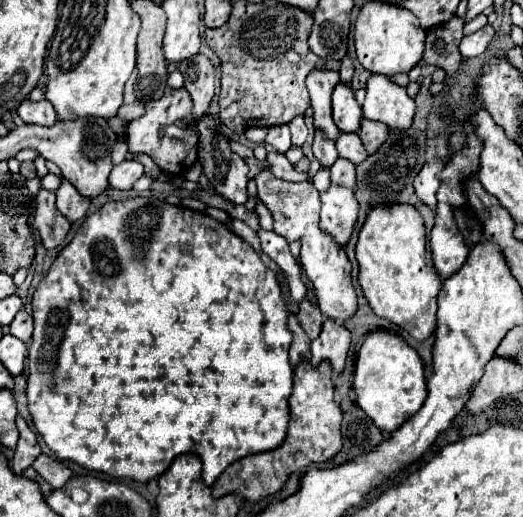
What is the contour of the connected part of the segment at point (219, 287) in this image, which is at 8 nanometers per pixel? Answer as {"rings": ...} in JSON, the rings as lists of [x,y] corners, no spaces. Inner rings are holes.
{"rings":[[[133,196],[127,200],[103,204],[97,212],[87,216],[75,238],[59,252],[47,276],[39,282],[33,294],[33,320],[35,330],[29,346],[27,374],[29,412],[37,432],[61,460],[73,460],[87,470],[99,470],[111,476],[147,482],[153,476],[165,472],[175,456],[193,452],[201,456],[203,480],[213,484],[213,480],[231,462],[247,454],[273,450],[287,434],[287,398],[293,384],[293,368],[289,364],[291,336],[285,330],[287,316],[281,304],[281,290],[277,288],[275,272],[261,262],[259,254],[243,238],[233,234],[225,224],[213,220],[209,214],[173,206],[155,196]]]}

